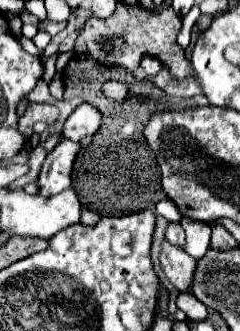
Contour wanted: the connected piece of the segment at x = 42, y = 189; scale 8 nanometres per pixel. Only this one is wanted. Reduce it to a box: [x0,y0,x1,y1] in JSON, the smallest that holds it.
[36,140,80,196]

